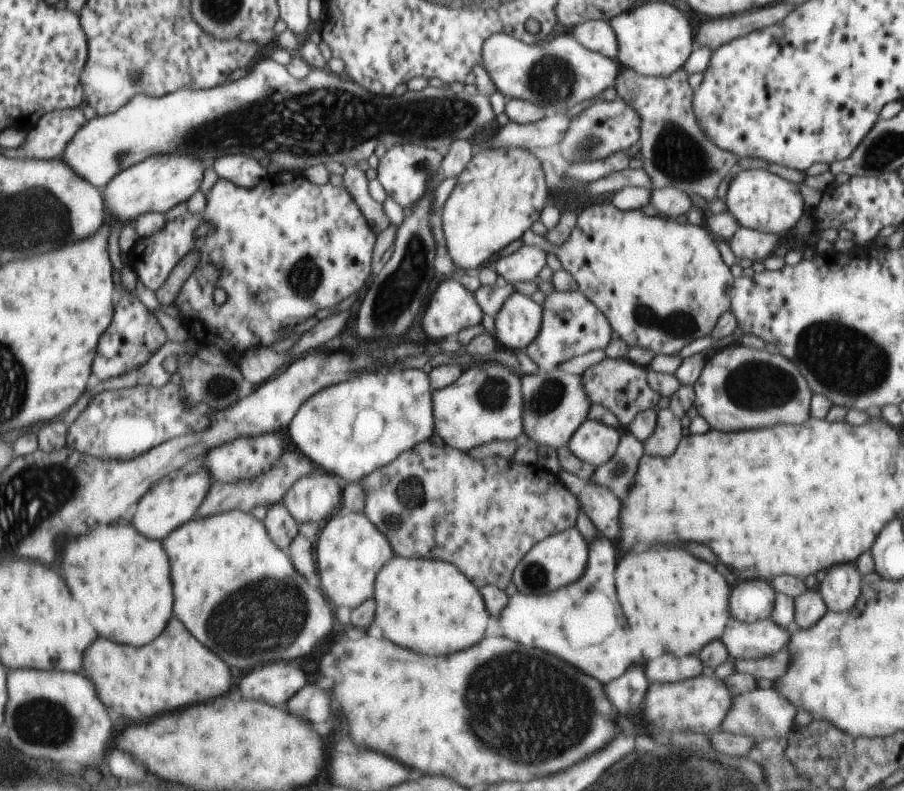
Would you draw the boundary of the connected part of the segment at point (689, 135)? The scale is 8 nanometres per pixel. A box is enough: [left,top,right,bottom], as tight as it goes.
[616,68,738,214]

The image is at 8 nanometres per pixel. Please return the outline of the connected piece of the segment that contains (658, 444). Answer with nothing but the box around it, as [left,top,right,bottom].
[643,408,681,458]

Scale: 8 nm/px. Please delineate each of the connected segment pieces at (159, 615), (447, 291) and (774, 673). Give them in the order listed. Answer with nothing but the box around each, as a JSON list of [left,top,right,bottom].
[[67,522,175,646],[421,279,481,342],[734,648,789,688]]

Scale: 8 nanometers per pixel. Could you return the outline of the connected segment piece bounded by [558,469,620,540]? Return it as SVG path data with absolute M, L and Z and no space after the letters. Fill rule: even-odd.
M564 469L559 470L558 478L577 496L583 513L601 536L605 536L607 540L615 540L620 501L613 496L613 492L609 488L601 488L593 482L579 479Z

